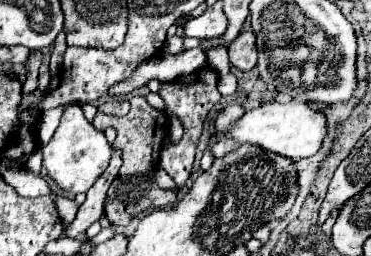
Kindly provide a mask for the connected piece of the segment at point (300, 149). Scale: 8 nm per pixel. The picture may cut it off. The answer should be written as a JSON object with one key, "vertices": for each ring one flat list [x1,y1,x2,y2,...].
{"vertices":[[266,102,258,108,246,112,230,130,226,136,218,136,218,144,214,146,214,156,222,156,234,148,234,144,242,142,254,142,266,150,274,150,276,154,302,160,314,156,328,134,328,118,324,112,314,108,308,102]]}

